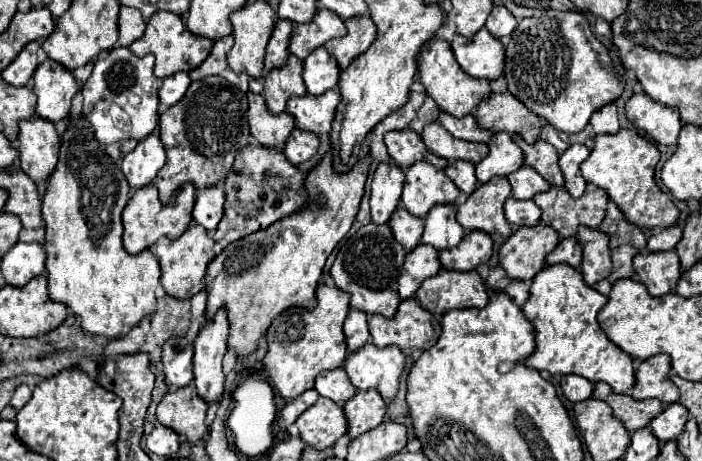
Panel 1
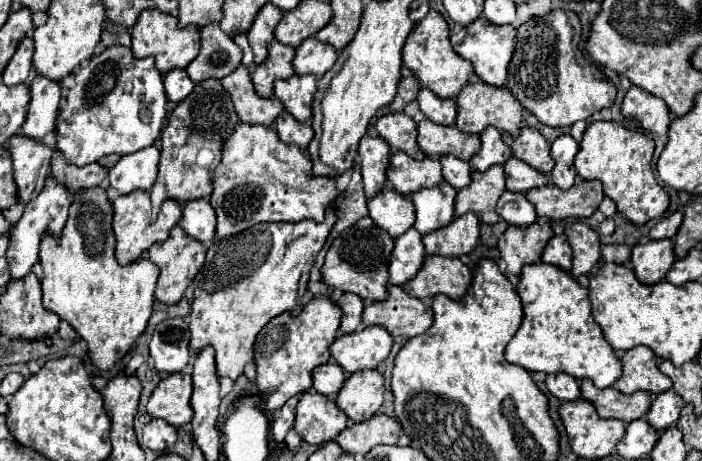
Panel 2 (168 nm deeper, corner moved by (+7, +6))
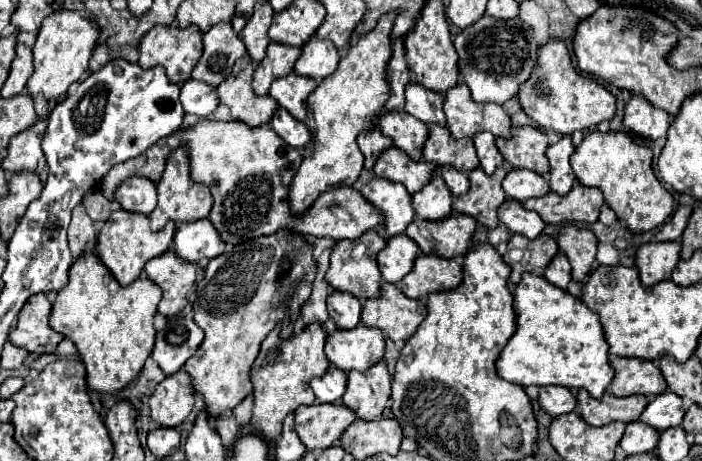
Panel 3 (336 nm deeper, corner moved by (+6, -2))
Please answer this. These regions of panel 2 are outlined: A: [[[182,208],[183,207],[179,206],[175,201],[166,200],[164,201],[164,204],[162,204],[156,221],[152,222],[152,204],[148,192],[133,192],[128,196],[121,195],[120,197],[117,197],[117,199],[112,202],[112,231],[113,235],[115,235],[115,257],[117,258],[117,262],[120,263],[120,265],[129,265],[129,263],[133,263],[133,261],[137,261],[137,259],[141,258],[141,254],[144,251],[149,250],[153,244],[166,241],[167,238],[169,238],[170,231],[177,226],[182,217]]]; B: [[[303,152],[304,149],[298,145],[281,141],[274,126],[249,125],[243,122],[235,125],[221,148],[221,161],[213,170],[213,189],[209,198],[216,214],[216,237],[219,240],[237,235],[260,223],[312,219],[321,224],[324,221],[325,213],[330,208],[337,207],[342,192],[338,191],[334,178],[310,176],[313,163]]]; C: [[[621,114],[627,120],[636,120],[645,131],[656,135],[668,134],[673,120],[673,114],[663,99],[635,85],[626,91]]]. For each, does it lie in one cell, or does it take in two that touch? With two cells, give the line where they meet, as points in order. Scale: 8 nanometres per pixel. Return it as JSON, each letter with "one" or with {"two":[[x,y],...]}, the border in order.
{"A":"one","B":"one","C":"one"}

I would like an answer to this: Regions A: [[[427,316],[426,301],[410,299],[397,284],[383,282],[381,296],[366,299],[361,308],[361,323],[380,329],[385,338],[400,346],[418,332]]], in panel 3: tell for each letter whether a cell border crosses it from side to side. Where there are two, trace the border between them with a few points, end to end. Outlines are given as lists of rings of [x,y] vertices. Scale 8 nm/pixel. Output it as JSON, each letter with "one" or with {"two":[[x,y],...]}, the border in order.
{"A":"one"}

